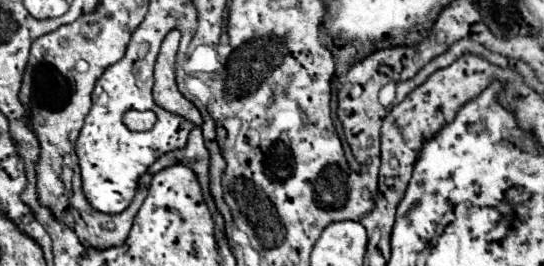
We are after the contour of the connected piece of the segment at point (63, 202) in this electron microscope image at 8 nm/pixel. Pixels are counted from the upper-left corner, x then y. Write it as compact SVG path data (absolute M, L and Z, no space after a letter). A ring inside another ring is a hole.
M83 16L73 24L65 24L55 32L49 32L33 42L29 64L25 68L23 84L21 84L21 102L29 110L33 132L37 134L41 144L41 158L37 162L39 202L47 206L59 222L69 226L77 234L83 246L93 246L103 250L125 242L131 230L133 218L139 212L143 200L147 198L147 186L139 184L139 190L131 206L119 216L97 212L83 194L81 172L79 172L79 162L77 162L73 142L79 138L79 132L85 124L85 116L91 110L91 92L97 82L95 64L87 64L87 60L83 60L83 52L87 52L87 44L95 40L95 38L87 38L81 32L81 24L87 24L87 22L95 24L95 20L87 20ZM81 60L85 62L83 68L79 66Z

